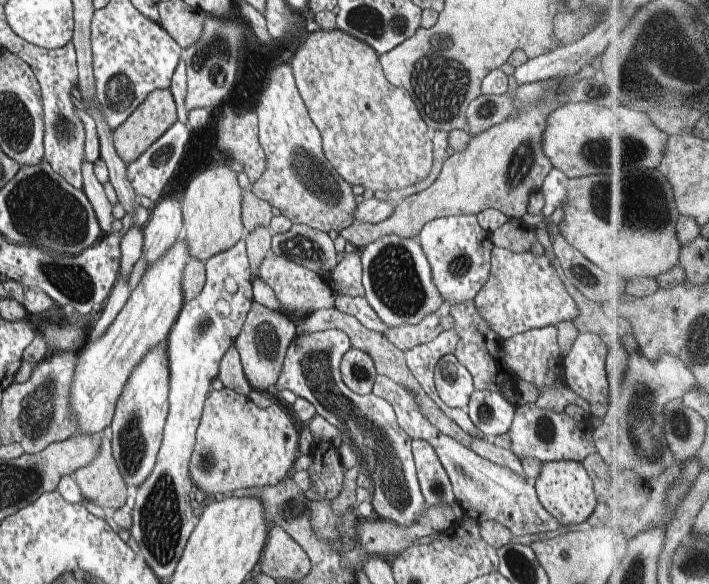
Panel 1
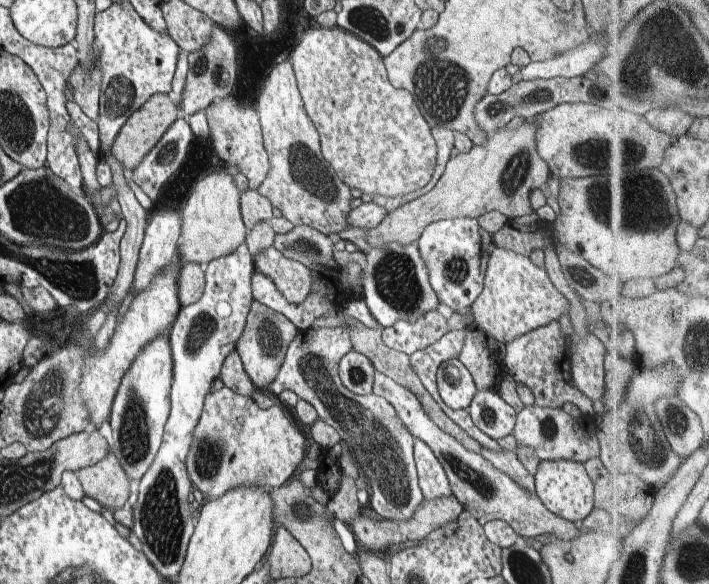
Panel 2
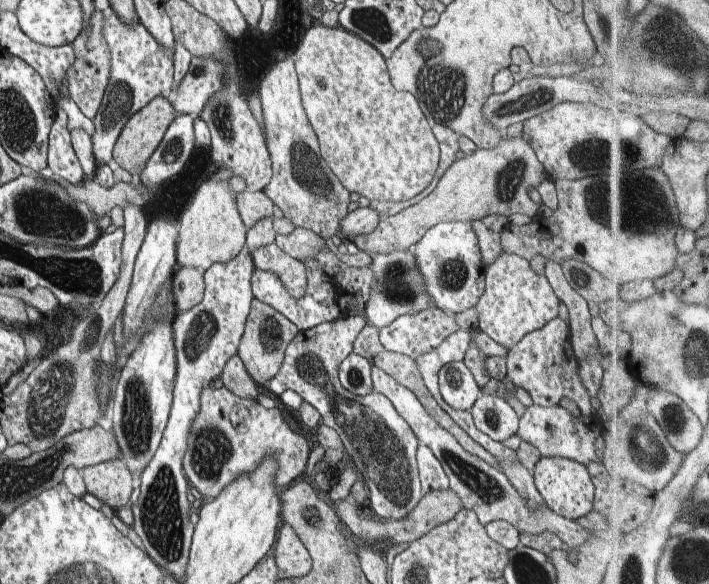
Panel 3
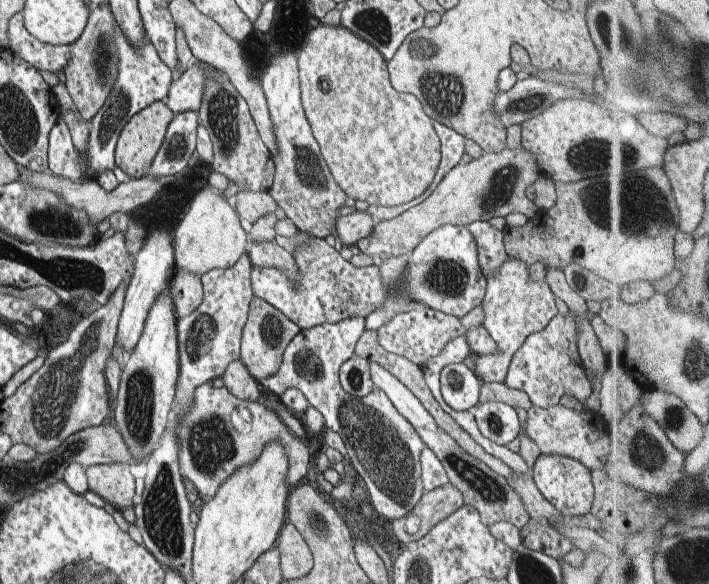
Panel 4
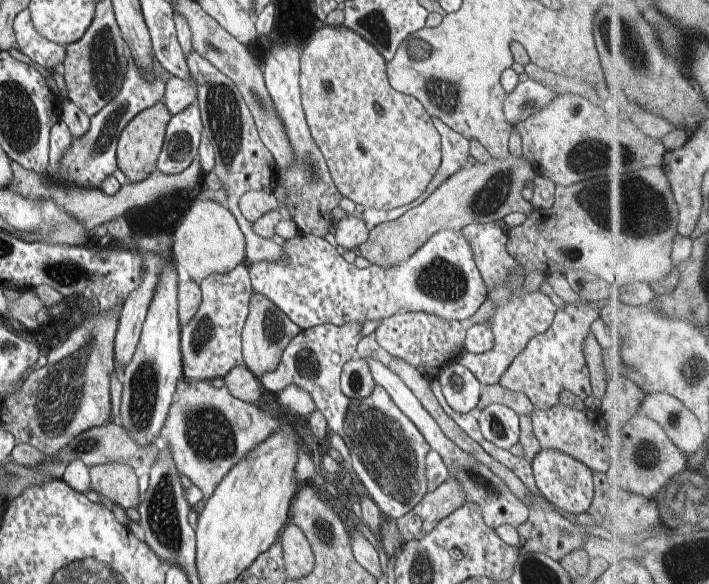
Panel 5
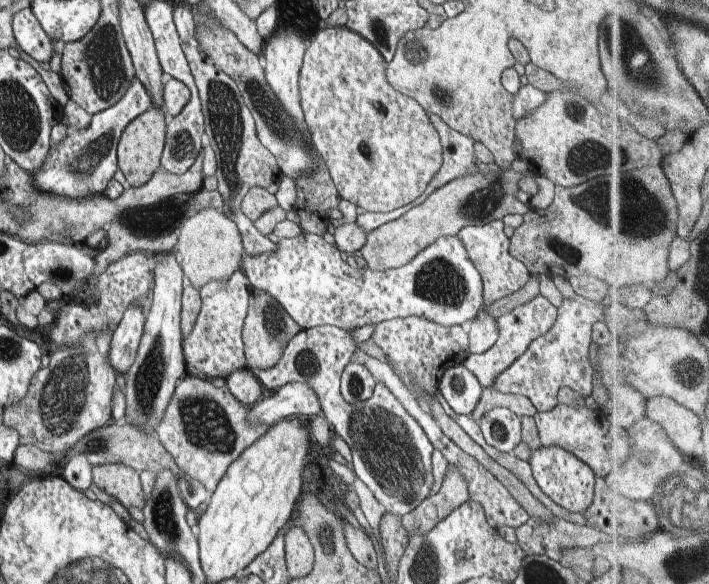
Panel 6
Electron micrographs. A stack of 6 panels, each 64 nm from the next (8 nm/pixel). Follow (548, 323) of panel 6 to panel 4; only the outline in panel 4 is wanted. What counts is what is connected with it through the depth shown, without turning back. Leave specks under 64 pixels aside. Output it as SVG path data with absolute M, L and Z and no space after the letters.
M510 258L493 275L488 277L483 300L485 310L484 328L491 334L497 346L498 355L483 355L473 363L471 356L464 363L482 383L502 383L506 378L513 354L524 344L532 333L544 330L557 315L556 300L546 282L534 282L525 262Z

